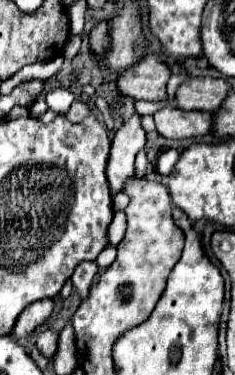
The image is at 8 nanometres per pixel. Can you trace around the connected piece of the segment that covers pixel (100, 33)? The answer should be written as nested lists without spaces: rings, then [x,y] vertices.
[[[98,22],[92,32],[90,32],[90,52],[102,56],[108,50],[110,44],[110,36],[108,36],[108,24],[106,22]]]

